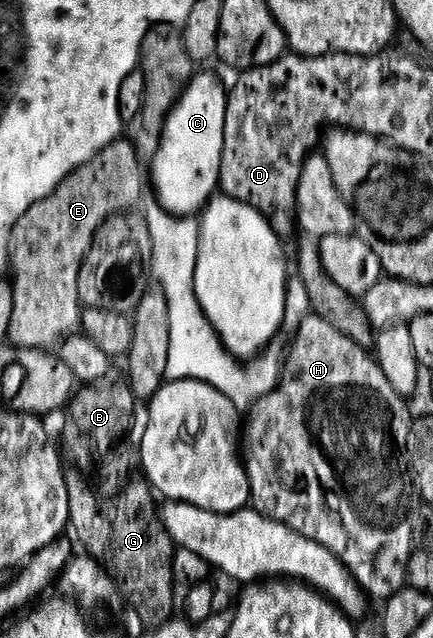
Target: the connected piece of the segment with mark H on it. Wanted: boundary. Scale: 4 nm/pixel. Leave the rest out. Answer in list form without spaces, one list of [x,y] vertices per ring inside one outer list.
[[[313,313],[307,316],[294,335],[294,348],[291,349],[290,356],[284,359],[282,378],[278,387],[249,408],[247,415],[250,416],[247,419],[245,416],[244,419],[244,466],[250,482],[252,507],[261,515],[266,515],[285,527],[291,527],[293,531],[301,531],[304,537],[324,545],[324,549],[332,552],[347,567],[358,586],[371,600],[385,601],[407,586],[406,565],[410,560],[412,548],[415,546],[414,527],[410,524],[409,517],[406,516],[408,479],[404,474],[403,464],[400,462],[400,456],[404,451],[404,441],[410,432],[412,414],[410,415],[409,409],[406,408],[407,400],[398,395],[396,389],[392,389],[392,385],[388,385],[388,377],[384,377],[384,369],[380,369],[377,358],[367,348],[366,352],[356,340],[349,339],[340,328],[333,327],[330,324],[333,322],[329,318]]]

